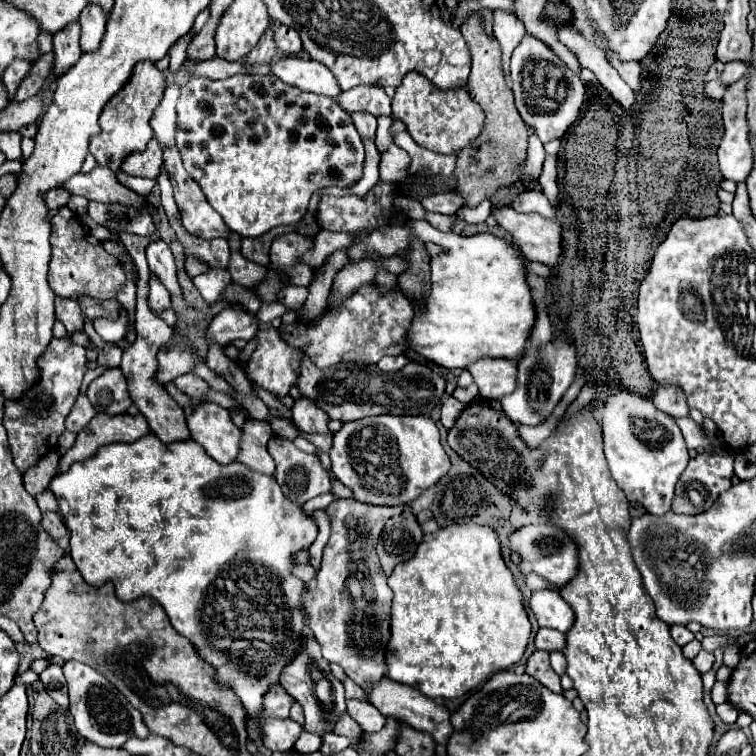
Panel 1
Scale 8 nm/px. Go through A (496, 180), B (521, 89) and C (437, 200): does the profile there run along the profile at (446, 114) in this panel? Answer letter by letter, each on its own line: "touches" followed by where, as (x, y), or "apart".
A: touches (484, 119)
B: apart
C: apart

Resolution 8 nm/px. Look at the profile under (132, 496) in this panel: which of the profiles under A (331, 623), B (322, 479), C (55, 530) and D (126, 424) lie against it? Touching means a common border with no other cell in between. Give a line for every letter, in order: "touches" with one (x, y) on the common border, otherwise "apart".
A: touches (306, 613)
B: touches (284, 493)
C: touches (63, 520)
D: touches (102, 447)

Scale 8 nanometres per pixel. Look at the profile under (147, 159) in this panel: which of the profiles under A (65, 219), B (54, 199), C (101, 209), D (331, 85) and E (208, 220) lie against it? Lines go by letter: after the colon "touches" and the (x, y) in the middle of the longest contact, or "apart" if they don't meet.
A: apart
B: apart
C: apart
D: apart
E: touches (162, 158)

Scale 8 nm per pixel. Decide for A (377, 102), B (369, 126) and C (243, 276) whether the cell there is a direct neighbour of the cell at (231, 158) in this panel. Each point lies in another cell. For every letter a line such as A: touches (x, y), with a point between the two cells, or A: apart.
A: touches (342, 107)
B: touches (355, 126)
C: touches (237, 233)

